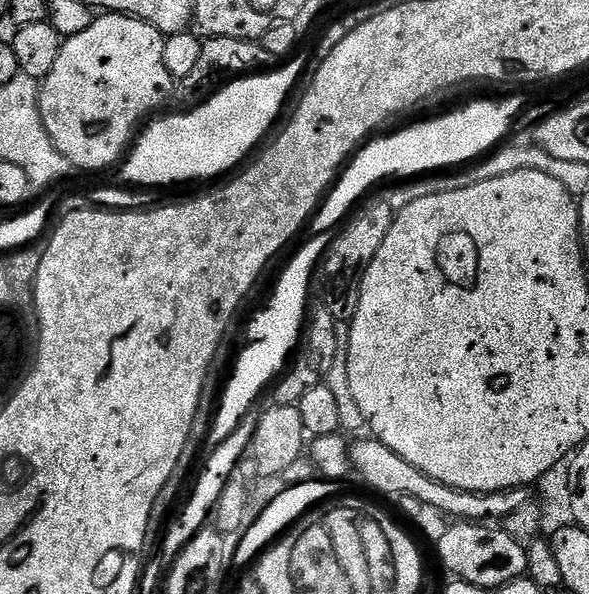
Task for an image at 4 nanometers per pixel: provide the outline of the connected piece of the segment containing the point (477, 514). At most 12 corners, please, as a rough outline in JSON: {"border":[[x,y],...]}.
{"border":[[372,436],[351,446],[351,466],[381,494],[478,524],[531,502],[524,486],[463,492],[431,480]]}

